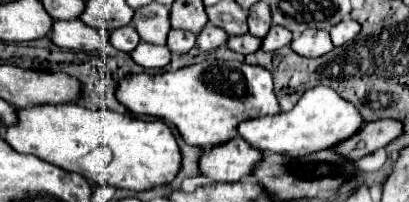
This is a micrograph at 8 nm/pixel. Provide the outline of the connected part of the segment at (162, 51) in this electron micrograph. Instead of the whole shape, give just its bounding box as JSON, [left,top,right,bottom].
[132,42,170,68]

